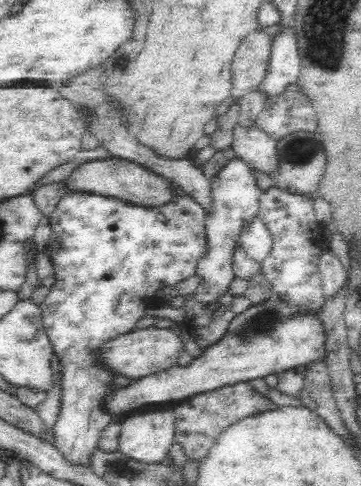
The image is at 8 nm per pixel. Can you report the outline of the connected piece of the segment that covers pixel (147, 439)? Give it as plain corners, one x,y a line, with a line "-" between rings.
170,409
133,415
119,423
118,449
137,461
162,461
175,440
176,414

